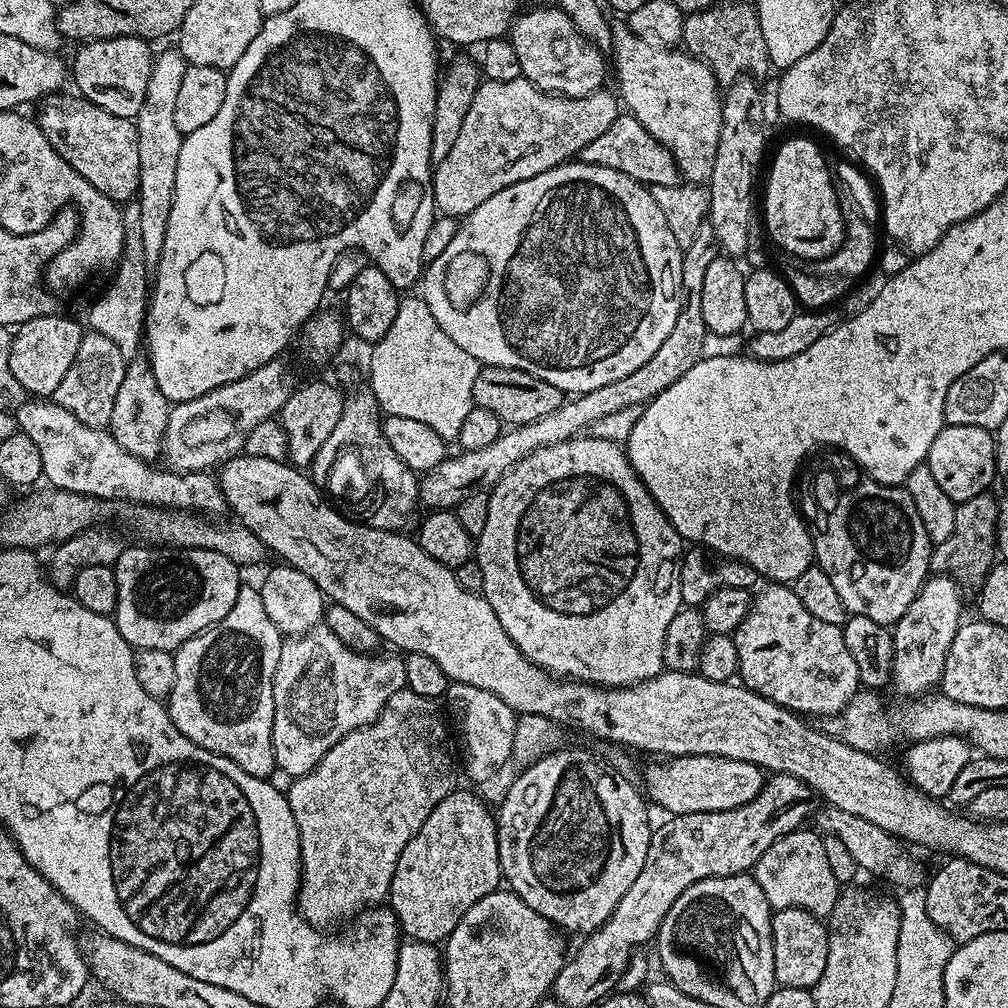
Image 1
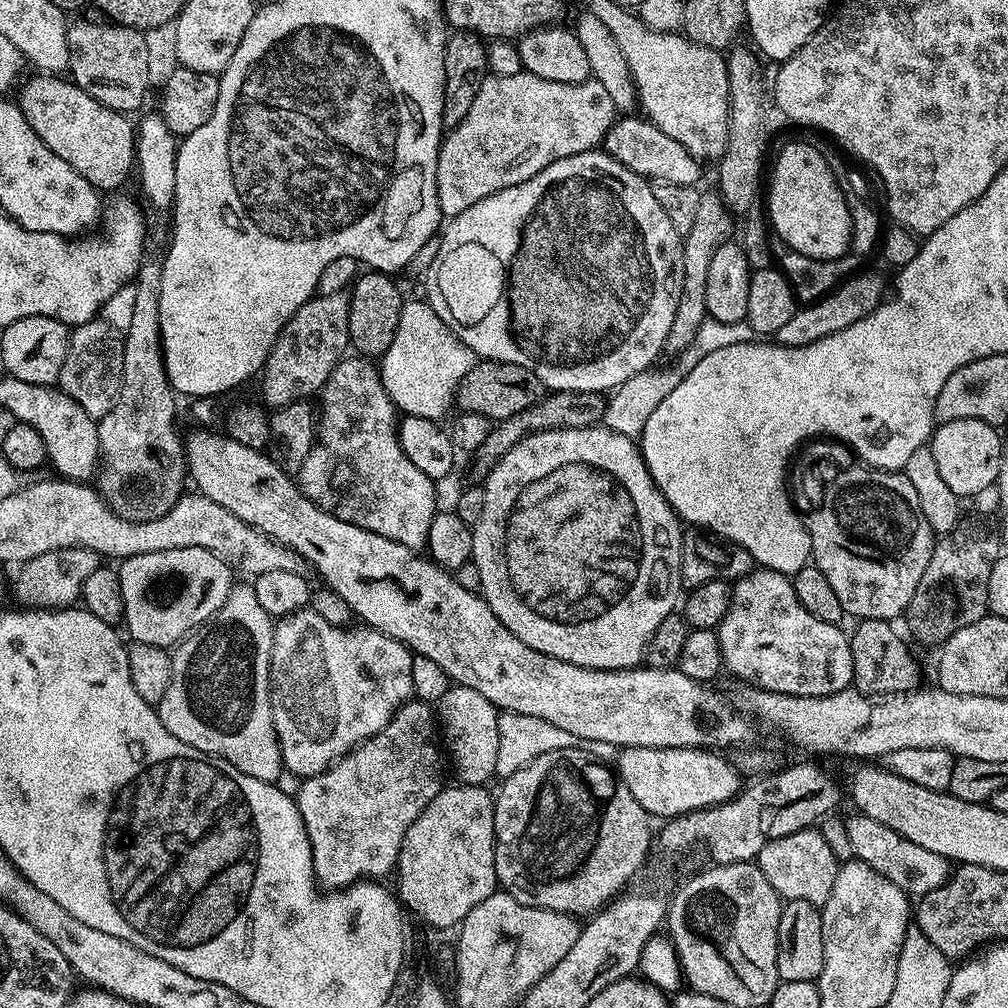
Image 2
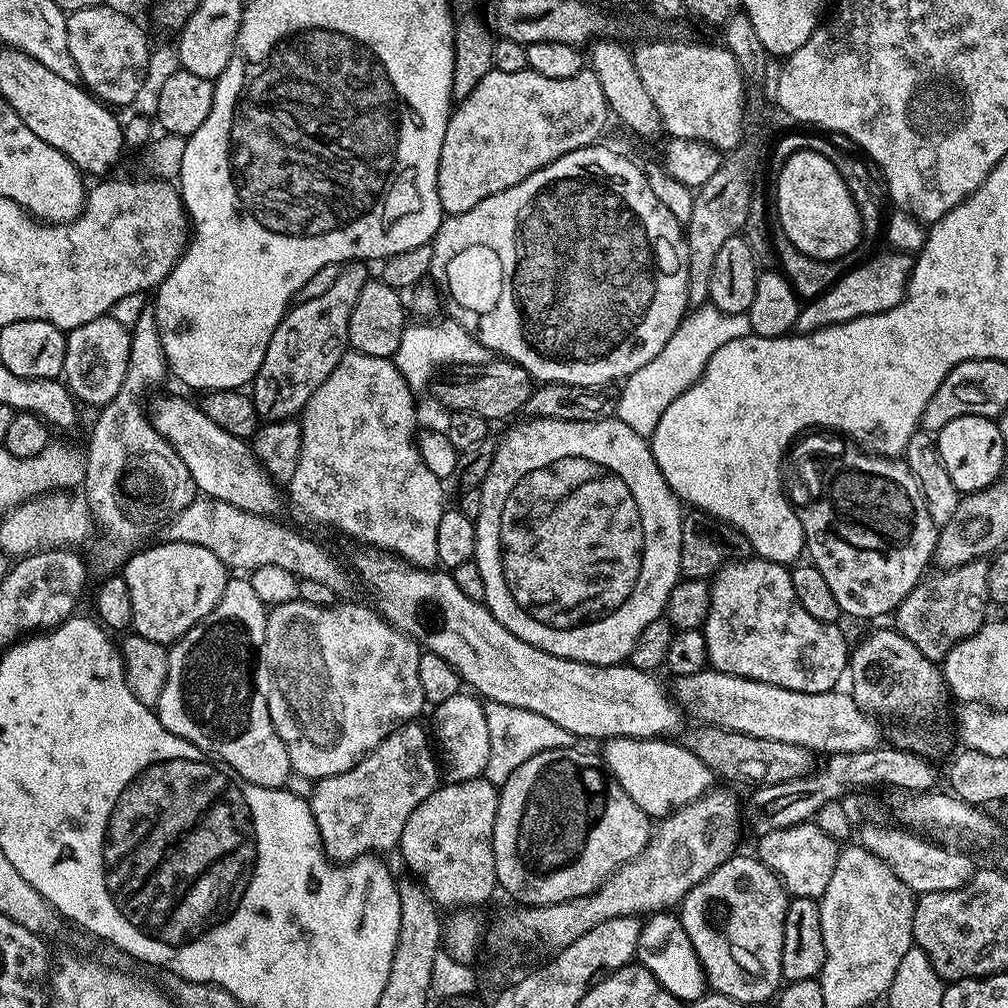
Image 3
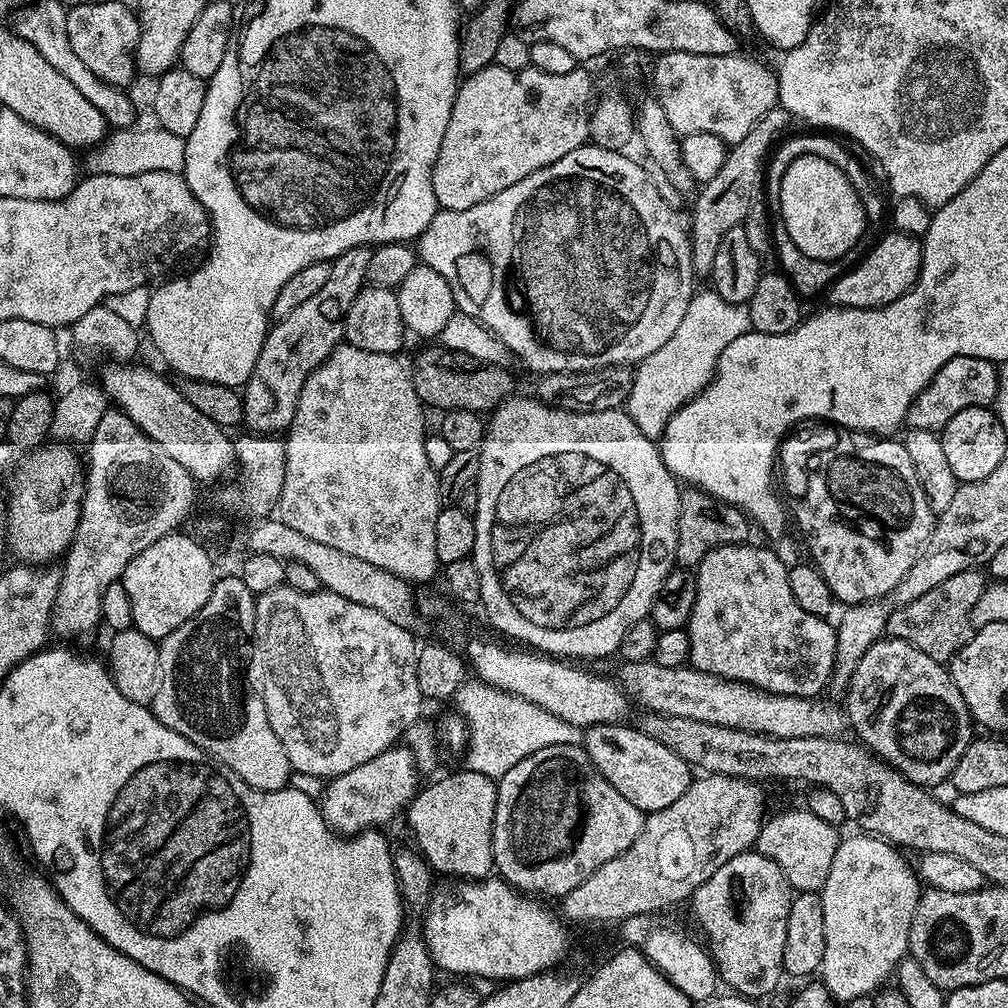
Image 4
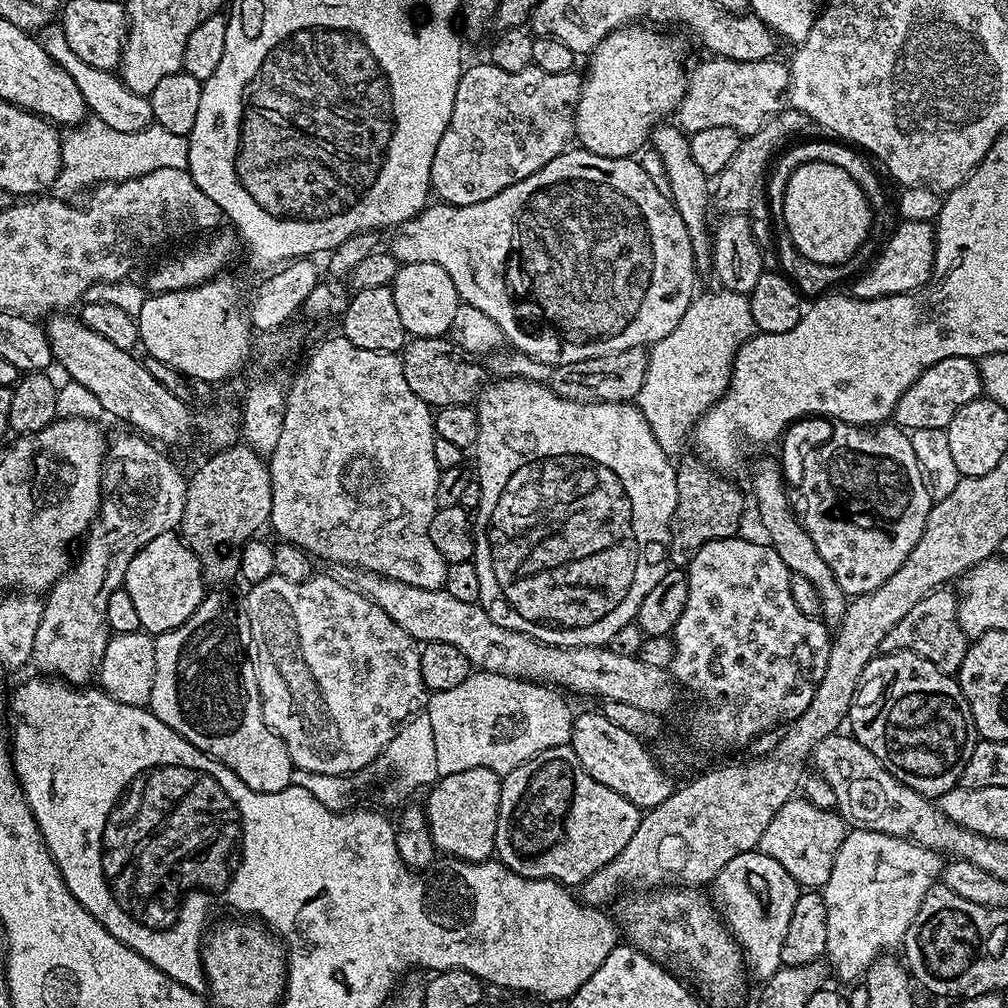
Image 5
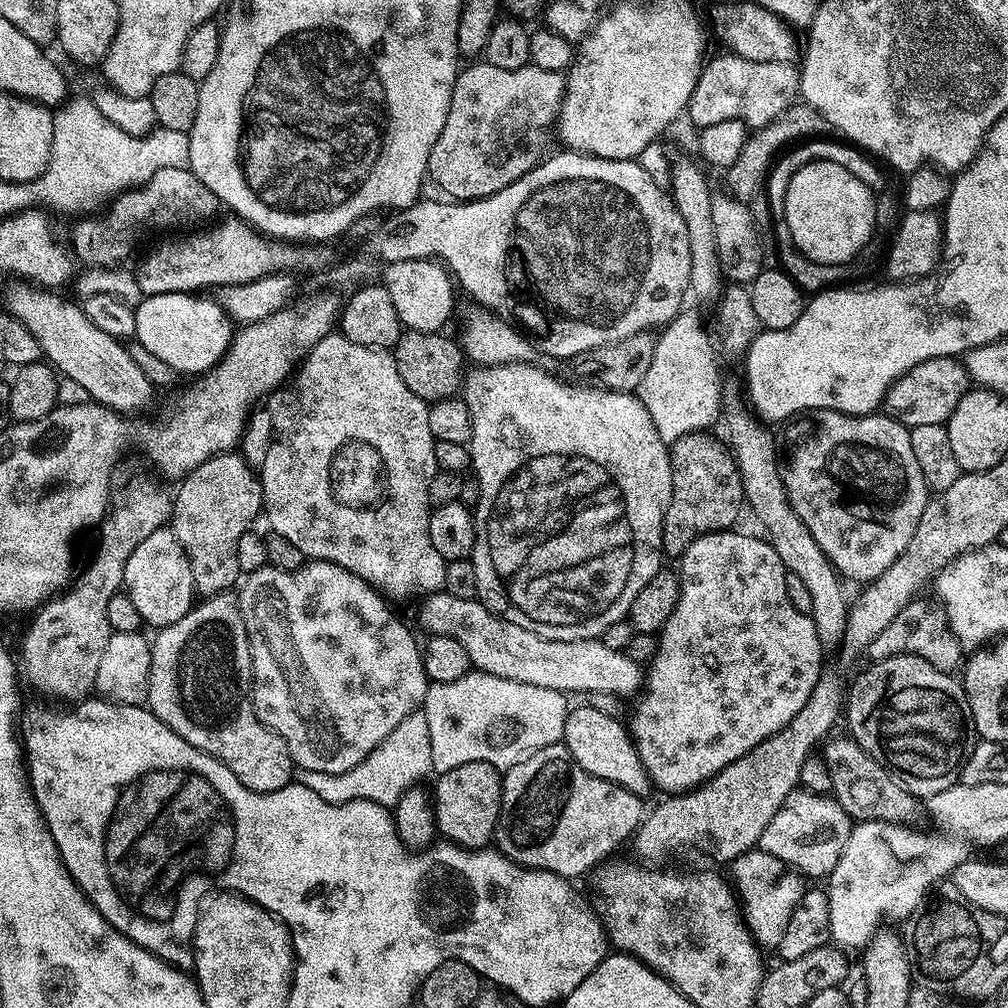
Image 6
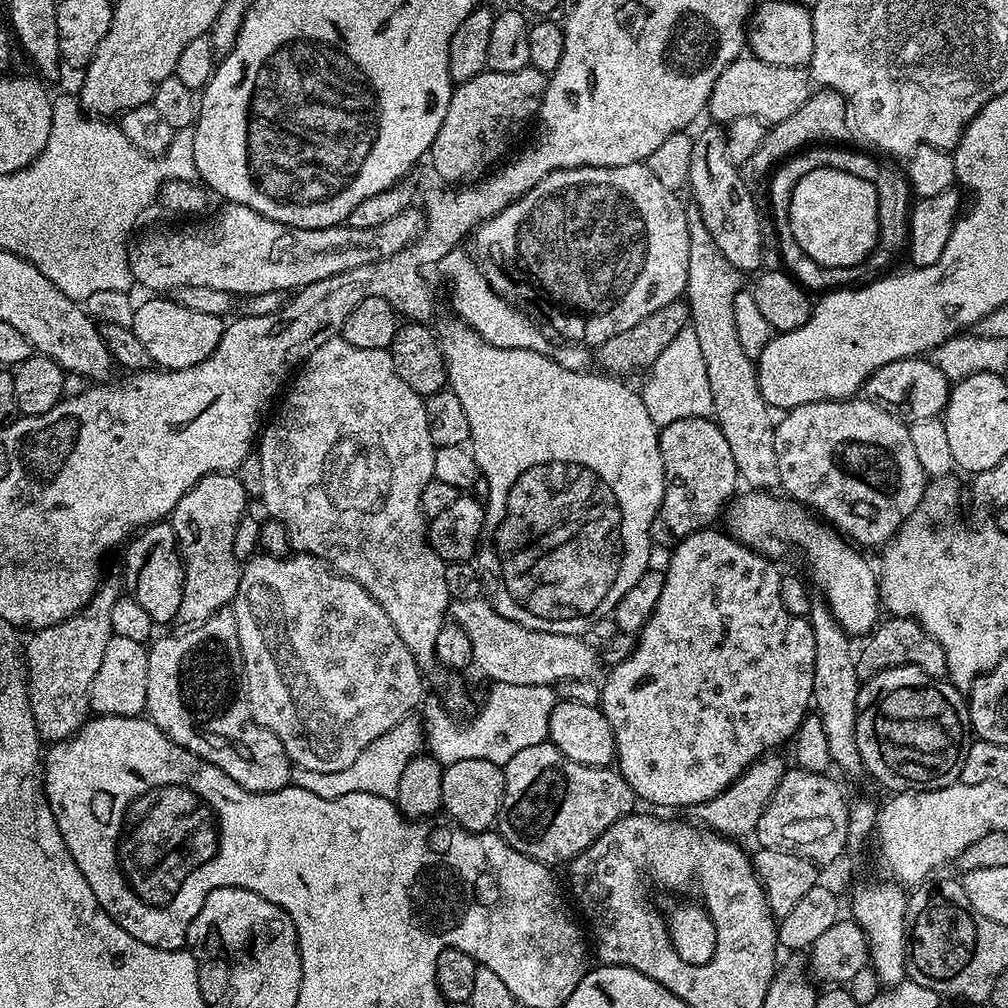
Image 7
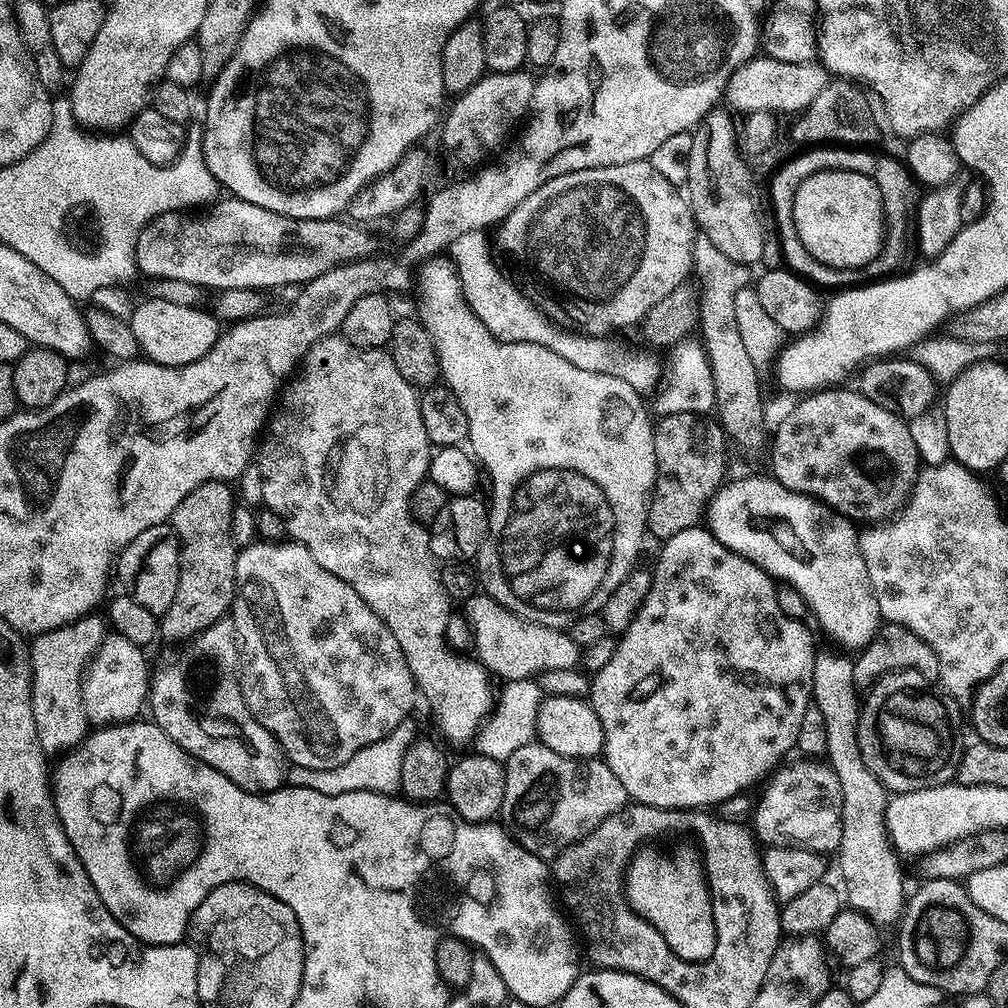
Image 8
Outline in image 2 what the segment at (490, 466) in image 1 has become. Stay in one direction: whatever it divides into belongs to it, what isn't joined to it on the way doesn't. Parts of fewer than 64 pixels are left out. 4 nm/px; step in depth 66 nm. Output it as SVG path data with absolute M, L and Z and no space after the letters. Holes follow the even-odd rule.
M701 195L698 202L698 215L694 217L694 226L690 234L683 237L684 257L682 258L682 290L678 310L674 310L674 322L670 322L670 334L664 343L664 352L679 357L694 342L698 330L702 327L708 316L706 310L706 278L710 271L710 258L714 258L714 250L718 246L729 243L732 232L731 220L733 213L724 207L723 200L719 195Z

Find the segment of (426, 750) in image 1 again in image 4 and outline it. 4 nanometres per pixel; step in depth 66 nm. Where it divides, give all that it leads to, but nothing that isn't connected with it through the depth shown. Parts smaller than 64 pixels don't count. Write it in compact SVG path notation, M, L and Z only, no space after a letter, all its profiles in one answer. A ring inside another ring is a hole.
M406 746L390 747L382 754L378 754L378 758L370 758L370 762L362 762L362 766L354 766L354 770L346 774L331 777L318 800L320 813L324 815L324 820L333 832L343 834L345 837L369 830L383 829L385 827L383 824L390 823L399 812L401 815L412 803L418 791L418 785L421 783L420 779L422 780L422 773L416 766L412 751Z

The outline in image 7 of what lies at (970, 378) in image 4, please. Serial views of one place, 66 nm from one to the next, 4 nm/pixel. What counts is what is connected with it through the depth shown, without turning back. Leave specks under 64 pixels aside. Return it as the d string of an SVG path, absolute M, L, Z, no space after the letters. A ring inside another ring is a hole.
M909 358L907 360L895 360L881 368L875 368L868 375L862 392L867 399L885 408L891 416L905 422L911 422L918 418L934 418L940 416L944 407L948 405L950 382L938 366L934 366L926 358Z

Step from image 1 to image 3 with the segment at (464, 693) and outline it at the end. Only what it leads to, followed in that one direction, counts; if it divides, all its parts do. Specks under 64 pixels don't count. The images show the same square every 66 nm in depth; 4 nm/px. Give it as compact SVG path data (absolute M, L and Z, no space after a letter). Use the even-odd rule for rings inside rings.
M461 694L454 698L446 698L446 702L435 705L431 711L434 744L442 757L443 771L444 768L448 771L447 779L451 782L481 779L490 754L490 732L485 705L475 695Z

